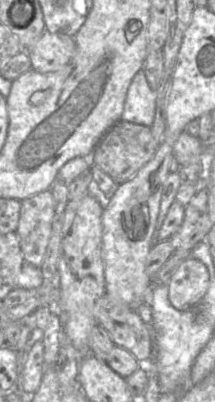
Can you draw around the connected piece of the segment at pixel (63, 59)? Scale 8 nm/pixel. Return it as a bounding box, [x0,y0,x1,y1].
[25,31,75,73]

